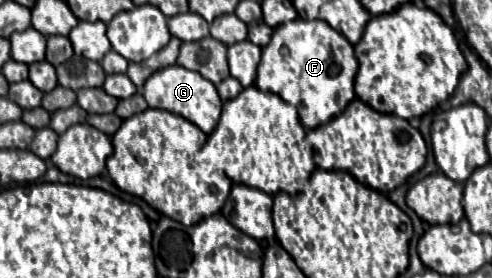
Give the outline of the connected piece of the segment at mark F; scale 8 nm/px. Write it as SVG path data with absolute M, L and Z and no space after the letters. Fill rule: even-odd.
M291 20L275 28L273 38L263 46L263 56L257 68L255 86L263 92L273 92L297 108L305 128L317 128L333 116L339 116L355 98L353 82L357 74L354 46L323 20Z

